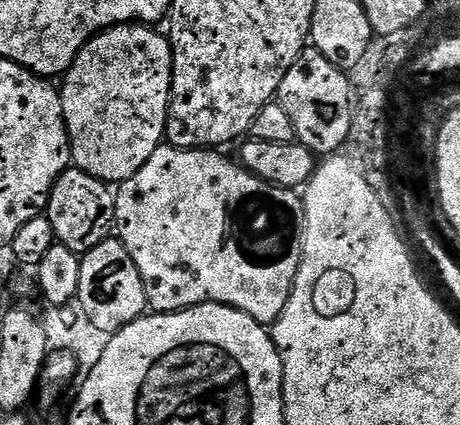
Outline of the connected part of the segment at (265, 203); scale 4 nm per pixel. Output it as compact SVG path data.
M164 142L150 154L146 166L138 170L129 180L124 181L115 189L116 193L116 223L115 235L126 246L130 258L134 258L134 266L138 266L138 274L142 274L142 282L146 290L149 309L153 313L181 312L183 308L194 308L198 304L225 304L228 308L237 308L259 324L271 326L286 310L286 302L292 293L296 275L304 253L304 201L293 189L279 188L267 184L262 178L250 174L243 164L223 156L220 150L205 150L202 148L176 148Z

